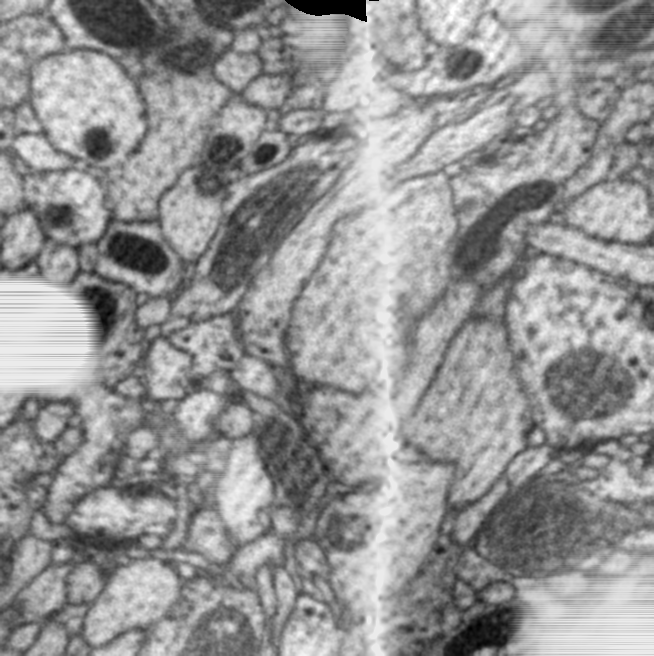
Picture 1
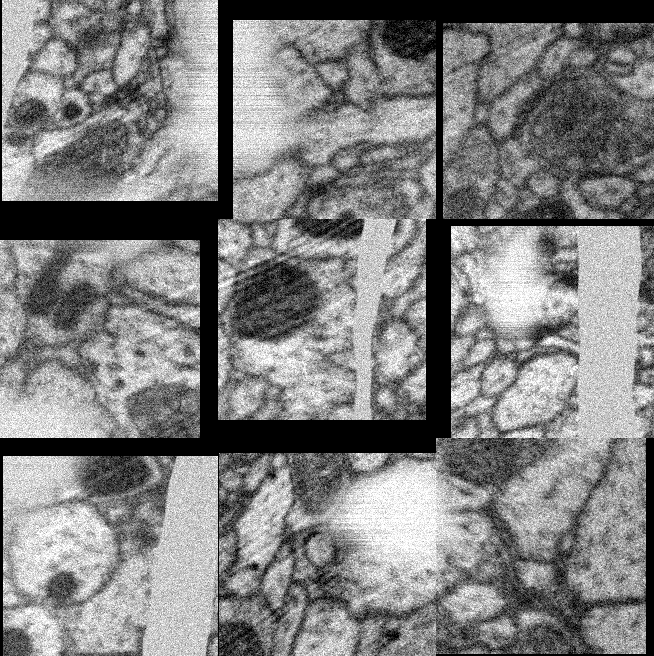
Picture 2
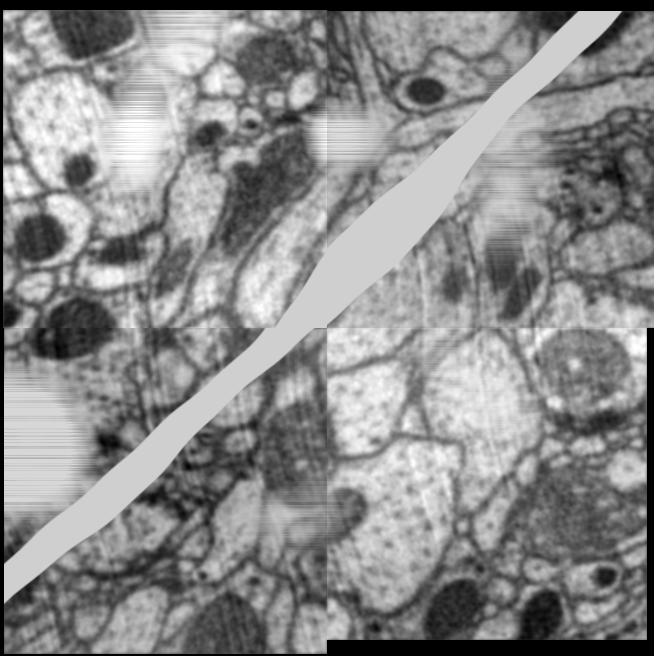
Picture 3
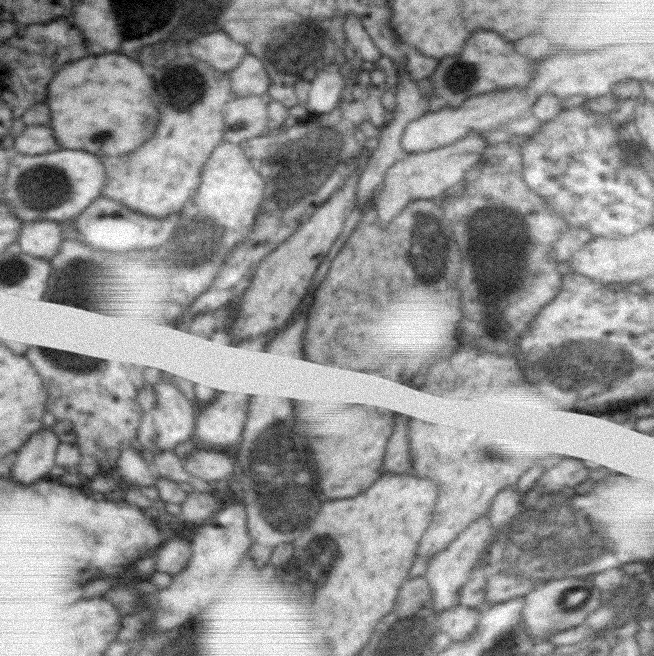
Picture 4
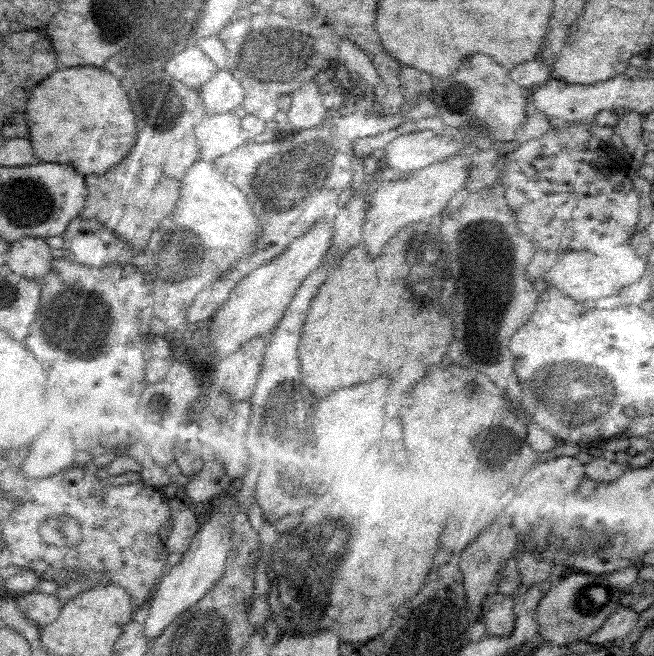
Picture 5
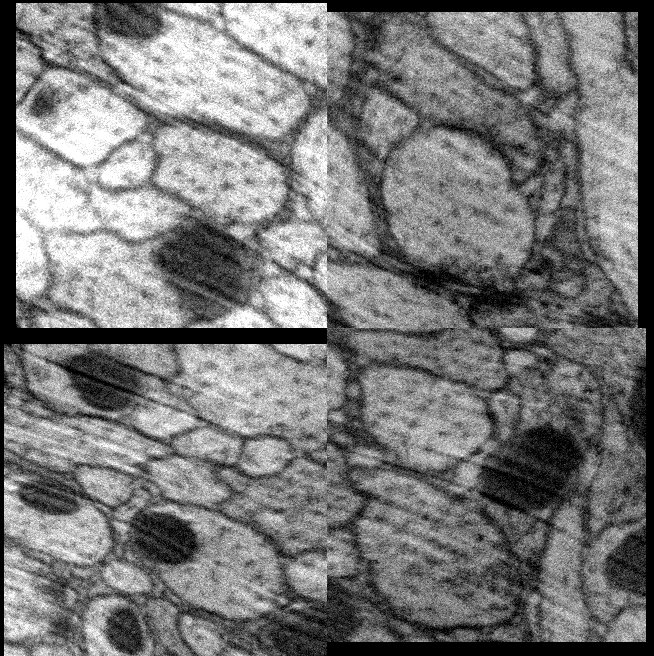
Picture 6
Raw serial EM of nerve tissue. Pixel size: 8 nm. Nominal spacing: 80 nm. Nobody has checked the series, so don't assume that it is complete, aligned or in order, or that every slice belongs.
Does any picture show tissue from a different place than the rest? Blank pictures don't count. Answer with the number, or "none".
6

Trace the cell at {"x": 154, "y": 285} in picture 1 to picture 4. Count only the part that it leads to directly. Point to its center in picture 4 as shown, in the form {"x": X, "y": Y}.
{"x": 105, "y": 226}

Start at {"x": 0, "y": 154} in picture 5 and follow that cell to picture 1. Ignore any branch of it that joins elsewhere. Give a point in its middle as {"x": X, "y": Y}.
{"x": 38, "y": 152}

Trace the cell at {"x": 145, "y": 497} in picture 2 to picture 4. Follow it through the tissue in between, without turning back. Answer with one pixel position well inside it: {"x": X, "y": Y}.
{"x": 156, "y": 179}

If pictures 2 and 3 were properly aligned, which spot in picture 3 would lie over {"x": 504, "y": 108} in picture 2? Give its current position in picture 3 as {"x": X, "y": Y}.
{"x": 488, "y": 507}

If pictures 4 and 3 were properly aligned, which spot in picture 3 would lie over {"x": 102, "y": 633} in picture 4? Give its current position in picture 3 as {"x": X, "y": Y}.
{"x": 150, "y": 622}

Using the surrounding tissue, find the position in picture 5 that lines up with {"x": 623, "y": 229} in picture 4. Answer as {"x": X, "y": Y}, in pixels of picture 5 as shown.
{"x": 599, "y": 238}

